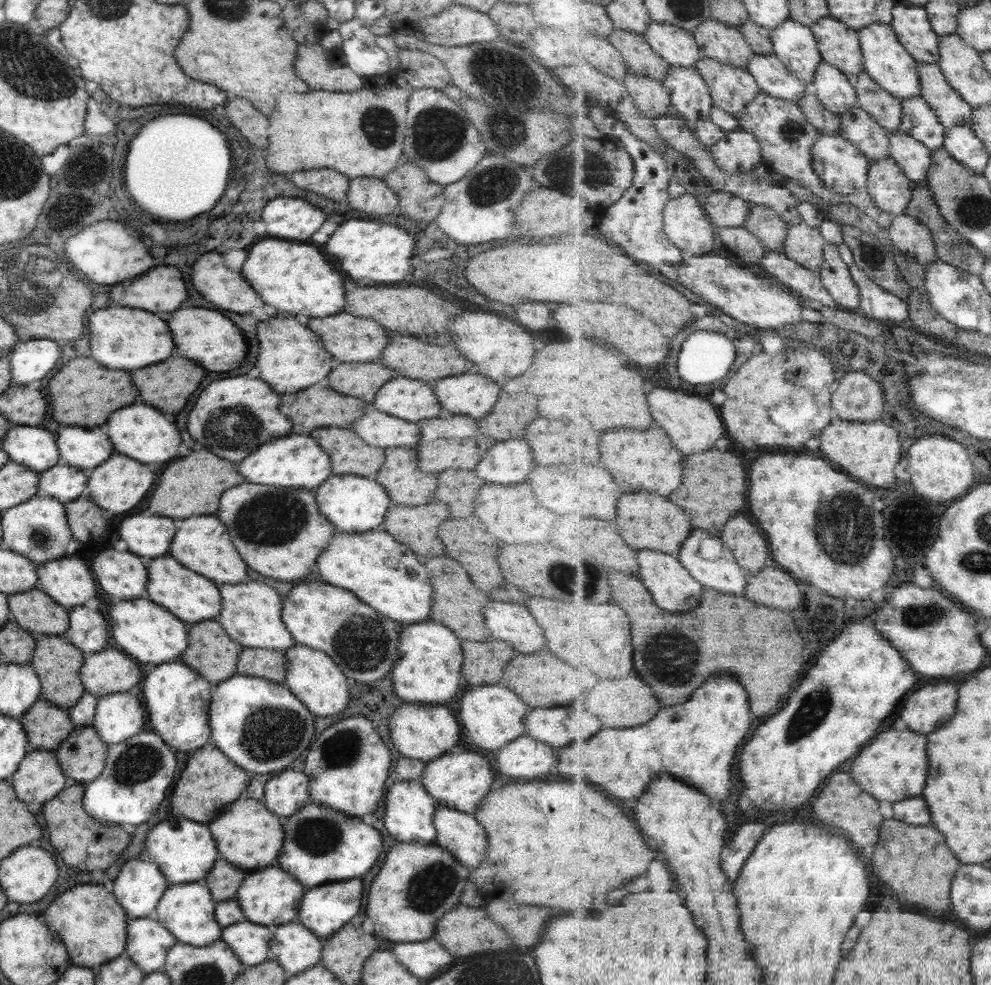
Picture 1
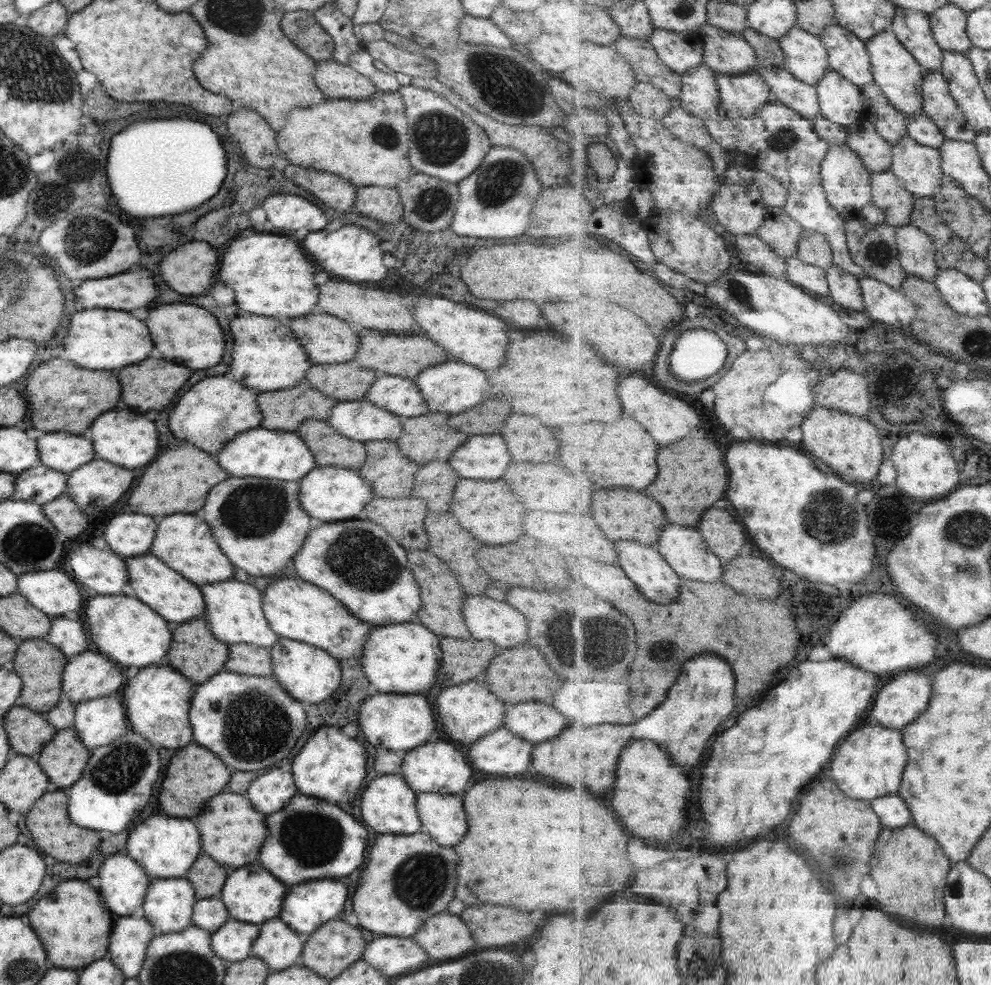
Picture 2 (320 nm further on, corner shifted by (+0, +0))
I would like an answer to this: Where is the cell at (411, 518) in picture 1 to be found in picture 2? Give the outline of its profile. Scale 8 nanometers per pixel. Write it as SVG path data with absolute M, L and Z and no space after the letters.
M374 496L365 506L363 517L380 526L404 549L425 549L427 535L423 521L425 501L417 496L387 499Z

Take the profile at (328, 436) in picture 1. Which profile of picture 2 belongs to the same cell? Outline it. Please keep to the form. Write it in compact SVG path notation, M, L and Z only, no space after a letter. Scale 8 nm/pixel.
M303 420L297 427L297 436L305 443L319 467L357 469L366 455L362 441L343 438L319 420Z

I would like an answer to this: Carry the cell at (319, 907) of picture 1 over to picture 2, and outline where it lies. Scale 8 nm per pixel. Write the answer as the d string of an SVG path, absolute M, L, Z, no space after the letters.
M309 880L287 889L287 894L281 903L279 918L283 924L289 924L289 928L293 928L293 933L310 935L319 924L328 922L343 910L345 900L347 900L347 890L343 884L333 880Z

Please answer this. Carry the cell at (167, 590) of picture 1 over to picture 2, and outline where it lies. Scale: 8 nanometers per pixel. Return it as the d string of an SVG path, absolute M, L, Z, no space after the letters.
M137 556L137 558L125 558L125 568L127 568L127 580L129 588L133 590L135 598L141 600L145 606L153 608L163 620L167 622L185 622L203 612L203 598L199 590L183 580L179 574L169 570L163 562L159 562L153 556Z

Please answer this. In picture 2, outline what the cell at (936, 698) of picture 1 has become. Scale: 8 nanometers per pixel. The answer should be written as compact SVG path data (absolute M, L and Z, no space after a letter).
M913 672L901 674L875 694L869 719L881 722L887 728L903 728L929 708L931 694L933 680L929 676Z

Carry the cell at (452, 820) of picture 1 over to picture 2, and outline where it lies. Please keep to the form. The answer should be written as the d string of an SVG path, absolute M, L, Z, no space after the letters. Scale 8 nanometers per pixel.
M416 793L415 806L421 831L427 833L439 846L453 847L465 834L465 814L461 808L461 798L455 798L455 794Z

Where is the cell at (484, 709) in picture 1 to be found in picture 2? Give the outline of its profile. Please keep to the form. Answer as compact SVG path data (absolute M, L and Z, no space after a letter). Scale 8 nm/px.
M463 682L439 692L433 702L433 713L441 730L451 738L465 742L465 747L478 738L493 732L503 722L503 704L483 684Z

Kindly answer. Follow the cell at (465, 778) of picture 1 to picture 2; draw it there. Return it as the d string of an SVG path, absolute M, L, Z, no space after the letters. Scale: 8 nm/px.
M427 740L422 745L402 753L399 774L415 793L459 794L467 789L467 780L473 770L465 757L464 748L457 752L453 746L445 742Z

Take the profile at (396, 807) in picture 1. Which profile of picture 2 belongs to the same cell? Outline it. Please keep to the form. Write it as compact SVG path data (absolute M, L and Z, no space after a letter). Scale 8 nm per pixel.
M384 774L374 777L361 792L359 814L361 822L379 834L410 835L421 831L415 806L415 795L400 774Z

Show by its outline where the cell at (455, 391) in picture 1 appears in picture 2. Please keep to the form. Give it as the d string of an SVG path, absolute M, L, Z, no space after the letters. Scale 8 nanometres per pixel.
M443 362L437 366L423 368L413 380L423 400L425 400L425 406L429 408L428 411L435 413L454 415L475 406L485 396L489 396L489 384L487 384L483 372L473 368L473 366L467 366L463 362Z

